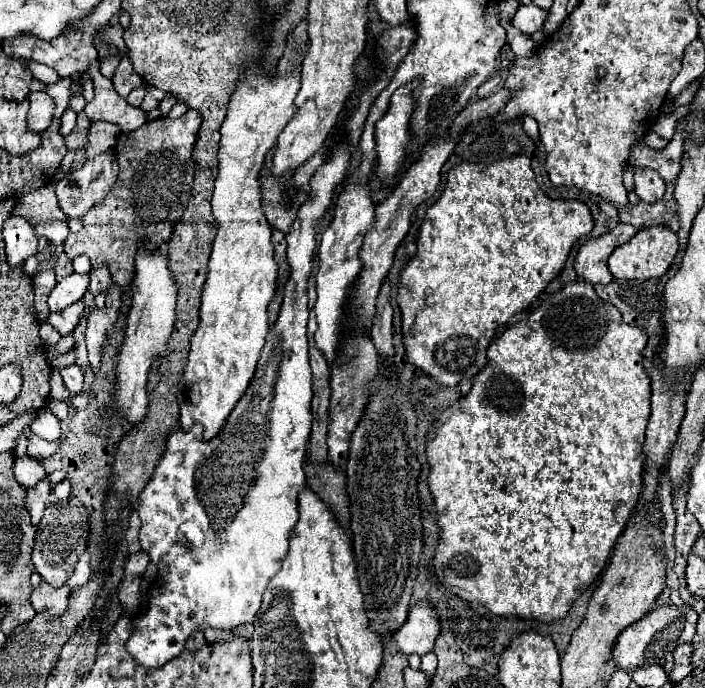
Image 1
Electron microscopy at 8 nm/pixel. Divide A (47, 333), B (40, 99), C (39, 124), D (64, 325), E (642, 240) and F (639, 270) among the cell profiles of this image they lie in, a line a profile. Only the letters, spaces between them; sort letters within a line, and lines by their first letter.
A
B C
D
E F

